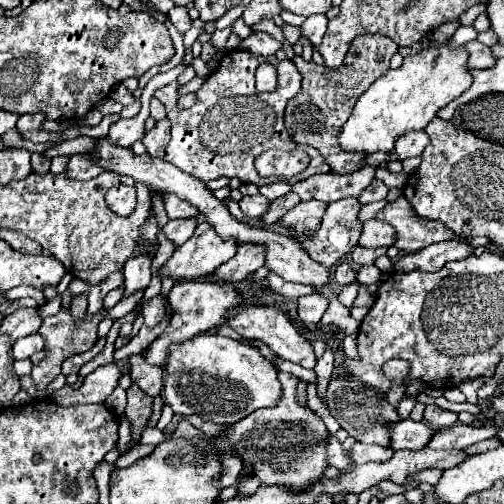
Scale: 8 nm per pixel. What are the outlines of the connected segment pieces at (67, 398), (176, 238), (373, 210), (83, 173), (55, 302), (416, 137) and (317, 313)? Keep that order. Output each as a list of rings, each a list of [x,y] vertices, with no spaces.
[[[104,364],[100,368],[96,368],[94,372],[90,372],[80,388],[70,388],[64,386],[58,392],[52,394],[52,400],[56,402],[56,406],[74,406],[74,404],[92,404],[92,402],[104,402],[106,396],[118,386],[118,378],[120,378],[120,370],[118,366],[112,364]]]
[[[178,218],[178,220],[170,220],[170,222],[164,226],[166,238],[172,240],[176,246],[182,246],[182,244],[194,234],[196,224],[198,224],[196,218]]]
[[[386,200],[373,202],[371,204],[363,205],[359,211],[358,218],[361,223],[373,219],[377,213],[387,204]]]
[[[84,154],[70,156],[70,162],[68,162],[68,176],[70,178],[90,180],[90,178],[96,178],[98,174],[102,174],[100,166],[92,166],[92,162],[88,162],[88,158],[84,158]]]
[[[58,294],[53,300],[49,300],[42,306],[38,307],[38,313],[41,318],[56,315],[61,308],[62,298]]]
[[[408,132],[404,136],[400,136],[396,140],[396,146],[394,146],[394,152],[398,154],[398,160],[406,160],[406,158],[412,158],[412,156],[420,156],[426,148],[426,144],[430,142],[428,134],[426,132]]]
[[[308,294],[298,298],[298,318],[304,324],[318,324],[328,308],[328,300],[320,294]]]

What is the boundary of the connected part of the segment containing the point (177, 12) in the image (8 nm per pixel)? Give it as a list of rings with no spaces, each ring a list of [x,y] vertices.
[[[174,6],[170,12],[168,12],[168,18],[170,22],[180,30],[180,32],[186,32],[190,26],[192,26],[192,20],[188,16],[188,8],[186,6]]]

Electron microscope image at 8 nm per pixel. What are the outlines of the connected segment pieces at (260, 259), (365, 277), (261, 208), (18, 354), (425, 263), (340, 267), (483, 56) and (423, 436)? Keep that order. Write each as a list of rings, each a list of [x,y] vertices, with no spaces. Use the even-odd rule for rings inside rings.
[[[240,244],[236,254],[228,262],[218,266],[212,278],[220,282],[228,282],[228,284],[242,282],[246,280],[248,274],[252,274],[254,270],[262,266],[264,266],[264,248],[254,246],[254,244]]]
[[[362,266],[357,271],[357,281],[360,284],[370,285],[381,280],[382,272],[375,266]]]
[[[244,196],[240,200],[240,206],[242,206],[242,212],[250,218],[258,218],[262,216],[266,210],[268,210],[268,198],[264,196]]]
[[[30,334],[30,336],[24,336],[20,340],[14,342],[12,346],[12,354],[16,360],[24,360],[24,358],[30,358],[34,352],[42,350],[44,348],[44,338],[40,338],[40,334]]]
[[[440,242],[440,246],[428,246],[428,250],[420,250],[416,254],[400,256],[394,264],[396,272],[410,272],[410,270],[424,270],[424,272],[436,272],[450,260],[468,258],[474,252],[474,248],[466,242]]]
[[[342,262],[336,266],[335,281],[339,286],[346,286],[346,284],[356,281],[356,272],[346,262]]]
[[[472,40],[468,44],[464,44],[464,48],[468,50],[468,68],[490,68],[494,66],[494,56],[490,52],[488,46],[480,44],[478,40]]]
[[[412,418],[394,422],[390,426],[390,438],[392,438],[392,448],[408,448],[408,450],[422,450],[428,440],[432,438],[436,430],[424,422],[414,422]]]

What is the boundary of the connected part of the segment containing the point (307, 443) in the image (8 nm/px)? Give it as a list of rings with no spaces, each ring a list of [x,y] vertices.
[[[278,372],[278,380],[284,388],[284,396],[276,408],[260,408],[240,422],[224,428],[222,434],[208,440],[216,444],[216,450],[220,450],[220,454],[240,454],[240,458],[244,458],[244,468],[250,470],[260,482],[284,482],[284,486],[292,486],[292,490],[304,490],[308,482],[324,476],[328,468],[326,450],[330,432],[322,418],[314,410],[310,410],[310,406],[302,406],[298,402],[296,386],[300,378],[288,372]]]

